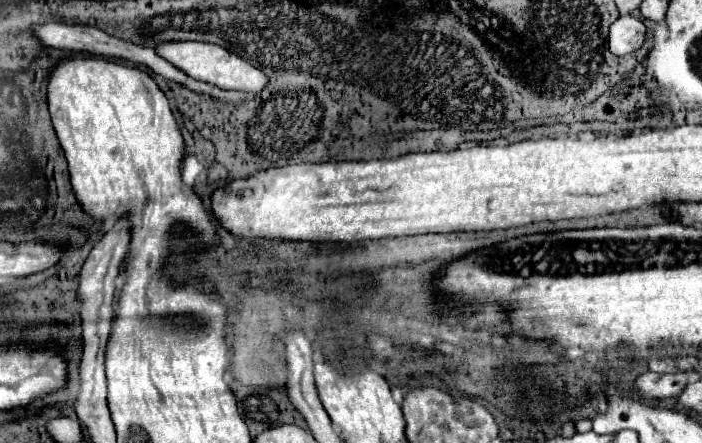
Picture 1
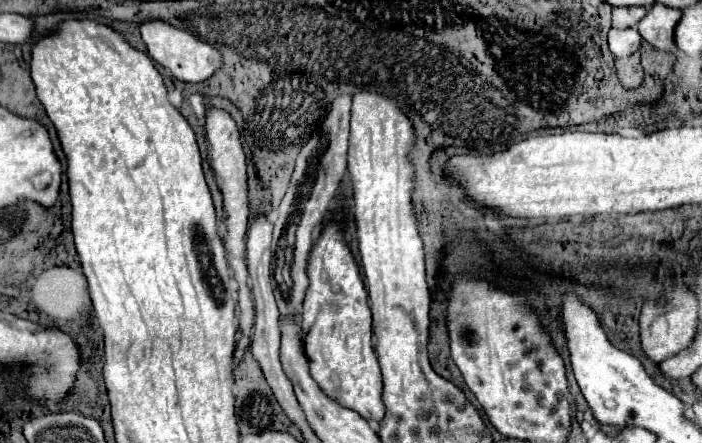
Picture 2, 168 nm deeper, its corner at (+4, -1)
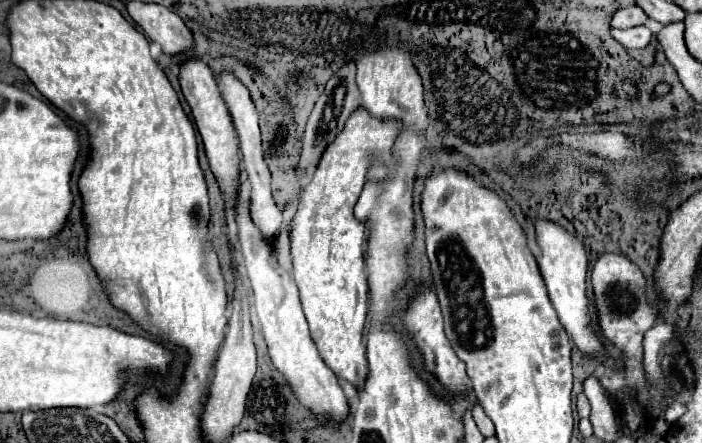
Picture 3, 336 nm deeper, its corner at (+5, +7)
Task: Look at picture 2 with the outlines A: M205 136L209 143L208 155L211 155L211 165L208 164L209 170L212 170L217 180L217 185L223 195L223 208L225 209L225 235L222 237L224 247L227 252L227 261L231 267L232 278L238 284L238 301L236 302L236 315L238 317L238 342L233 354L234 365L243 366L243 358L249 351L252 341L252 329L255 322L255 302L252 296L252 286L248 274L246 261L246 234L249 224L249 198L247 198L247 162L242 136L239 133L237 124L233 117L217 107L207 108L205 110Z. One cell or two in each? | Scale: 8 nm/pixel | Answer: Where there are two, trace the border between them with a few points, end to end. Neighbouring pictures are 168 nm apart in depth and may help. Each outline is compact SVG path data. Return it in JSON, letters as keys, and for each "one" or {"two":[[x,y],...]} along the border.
{"A":"one"}

